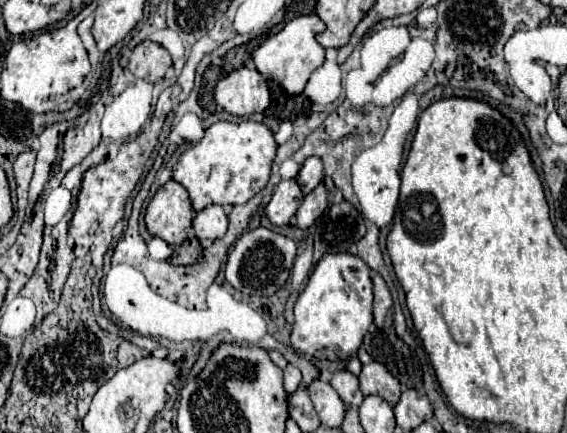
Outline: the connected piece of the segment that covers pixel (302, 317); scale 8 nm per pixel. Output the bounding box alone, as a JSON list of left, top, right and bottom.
[291,253,373,361]

